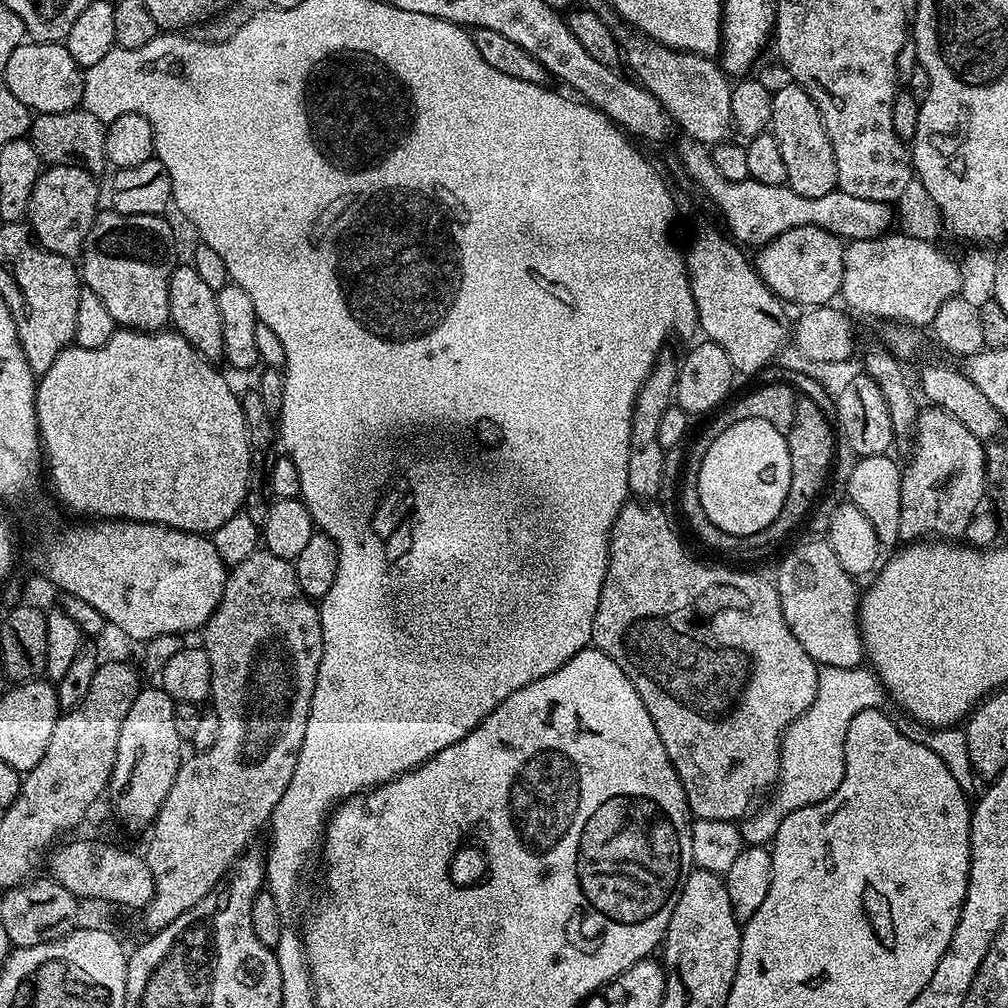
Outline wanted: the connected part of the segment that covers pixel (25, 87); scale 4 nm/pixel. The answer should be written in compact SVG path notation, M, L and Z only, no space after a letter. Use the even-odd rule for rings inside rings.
M25 42L16 47L6 62L6 86L33 113L58 114L81 107L84 73L80 64L70 58L70 50L63 43Z

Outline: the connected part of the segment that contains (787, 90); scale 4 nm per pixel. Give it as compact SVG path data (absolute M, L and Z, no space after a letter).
M787 82L772 94L772 123L770 131L778 142L778 150L782 150L782 159L786 162L787 185L794 190L794 194L802 194L802 198L822 198L822 194L837 191L838 166L834 162L834 146L830 146L830 138L826 134L826 126L814 106L814 100L802 86L794 82Z

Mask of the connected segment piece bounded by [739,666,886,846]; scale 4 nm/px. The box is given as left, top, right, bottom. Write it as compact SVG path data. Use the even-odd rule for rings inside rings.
M823 666L819 669L818 690L814 702L784 731L780 740L780 775L774 785L774 791L767 797L768 805L765 806L764 812L753 811L739 825L745 845L771 845L786 814L802 806L822 802L830 798L834 790L838 790L844 777L846 729L854 719L854 714L867 708L880 708L883 700L886 700L886 693L871 667Z

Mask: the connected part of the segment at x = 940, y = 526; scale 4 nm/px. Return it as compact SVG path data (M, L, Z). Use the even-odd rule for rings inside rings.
M928 406L919 413L916 420L914 443L912 448L912 461L907 465L903 465L900 473L900 503L898 505L898 515L900 518L900 540L904 542L915 542L921 538L960 538L963 537L964 531L970 525L970 520L974 519L977 512L981 511L983 500L986 500L986 477L989 475L989 465L984 462L985 445L974 434L970 434L970 430L966 430L966 426L962 426L962 422L958 422L958 418L954 418L954 414L950 414L946 410L935 406Z

